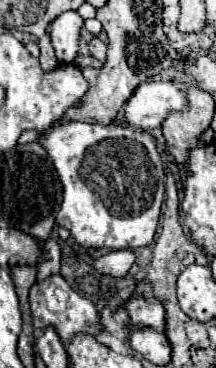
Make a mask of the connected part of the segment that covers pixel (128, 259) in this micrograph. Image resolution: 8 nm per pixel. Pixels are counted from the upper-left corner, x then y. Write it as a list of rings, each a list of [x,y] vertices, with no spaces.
[[[118,250],[118,252],[108,252],[106,256],[100,256],[98,260],[90,258],[88,254],[82,254],[82,258],[94,266],[100,274],[112,276],[112,278],[124,278],[134,264],[134,252],[132,250]]]

